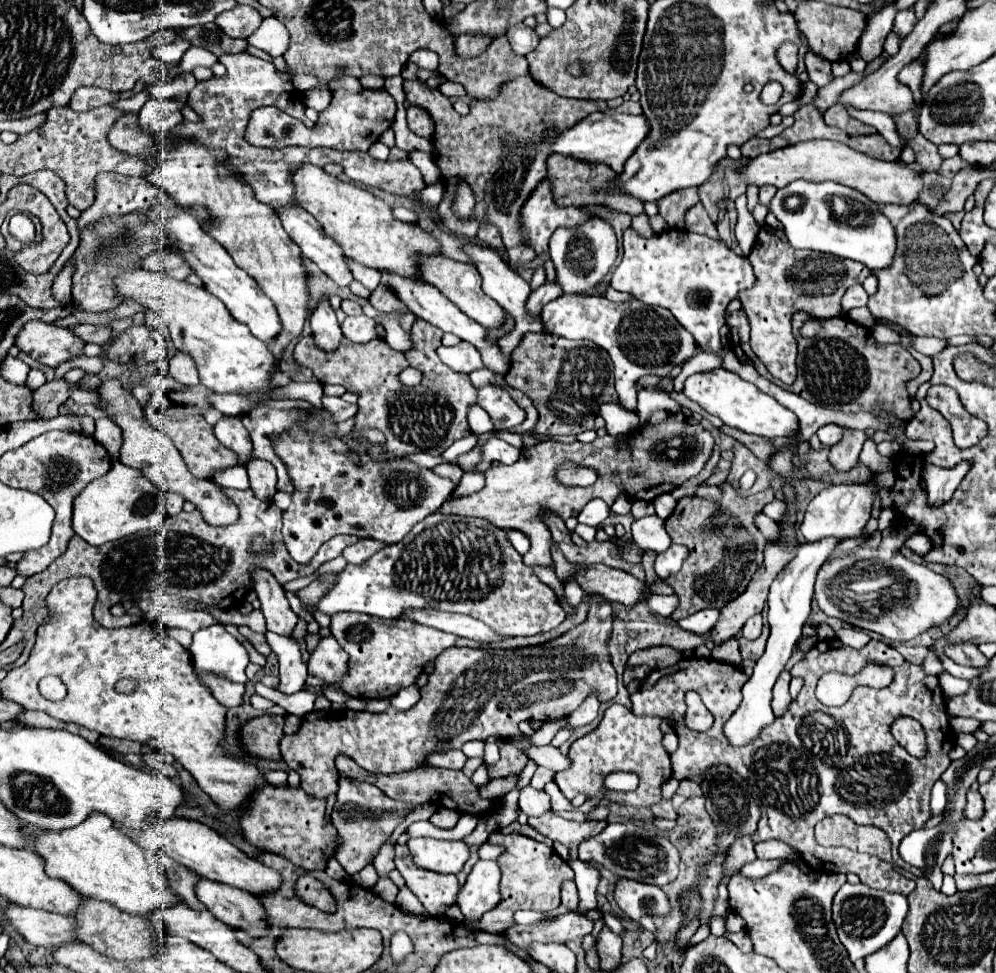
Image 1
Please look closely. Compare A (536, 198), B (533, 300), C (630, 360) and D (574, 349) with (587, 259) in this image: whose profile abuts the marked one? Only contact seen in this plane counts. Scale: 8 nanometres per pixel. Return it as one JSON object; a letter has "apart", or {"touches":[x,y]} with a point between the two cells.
{"A":{"touches":[567,228]},"B":{"touches":[559,286]},"C":{"touches":[577,293]},"D":"apart"}

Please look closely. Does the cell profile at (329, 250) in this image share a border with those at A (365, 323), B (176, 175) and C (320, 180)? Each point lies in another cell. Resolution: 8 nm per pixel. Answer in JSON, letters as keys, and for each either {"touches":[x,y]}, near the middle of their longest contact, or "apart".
{"A":"apart","B":{"touches":[287,233]},"C":{"touches":[321,228]}}

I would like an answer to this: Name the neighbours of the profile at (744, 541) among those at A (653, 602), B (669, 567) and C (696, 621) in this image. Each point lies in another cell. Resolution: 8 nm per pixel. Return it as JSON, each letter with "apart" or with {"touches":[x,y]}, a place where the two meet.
{"A":{"touches":[678,602]},"B":{"touches":[683,562]},"C":{"touches":[698,611]}}

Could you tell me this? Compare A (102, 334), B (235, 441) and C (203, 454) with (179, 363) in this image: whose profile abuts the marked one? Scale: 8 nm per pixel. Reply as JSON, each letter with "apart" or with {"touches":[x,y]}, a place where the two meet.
{"A":"apart","B":"apart","C":{"touches":[189,384]}}

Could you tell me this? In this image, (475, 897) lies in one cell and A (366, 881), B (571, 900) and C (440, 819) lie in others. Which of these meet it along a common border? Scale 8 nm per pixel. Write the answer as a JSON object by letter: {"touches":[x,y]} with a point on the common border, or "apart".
{"A":"apart","B":"apart","C":"apart"}

